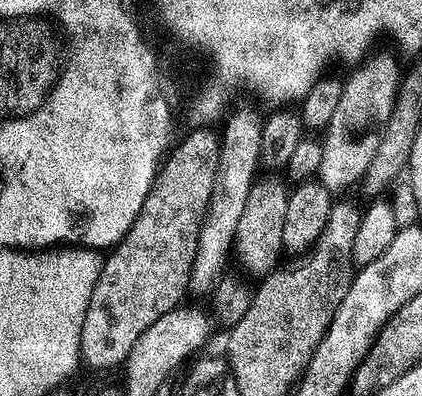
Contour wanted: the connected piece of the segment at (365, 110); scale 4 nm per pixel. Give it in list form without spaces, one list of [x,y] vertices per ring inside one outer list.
[[[391,54],[366,55],[354,67],[351,75],[343,78],[341,100],[333,112],[333,120],[322,131],[321,168],[318,181],[325,183],[333,192],[347,190],[354,182],[362,183],[367,169],[381,144],[382,133],[389,122],[390,113],[398,94],[401,79],[399,62]]]

